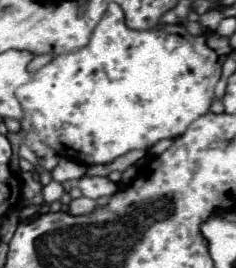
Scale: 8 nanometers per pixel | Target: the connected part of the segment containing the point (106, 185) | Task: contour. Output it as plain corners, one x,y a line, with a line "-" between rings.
82,177
78,183
84,197
98,199
98,197
110,197
118,191
118,185
112,183
108,177

